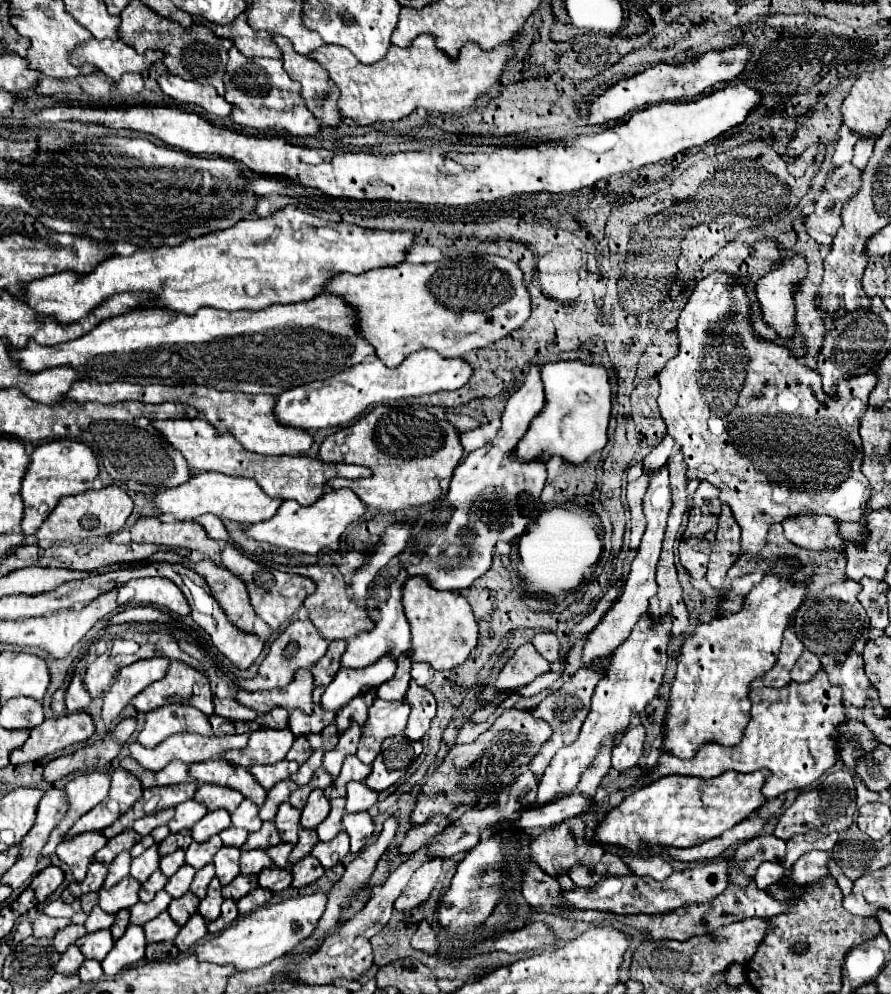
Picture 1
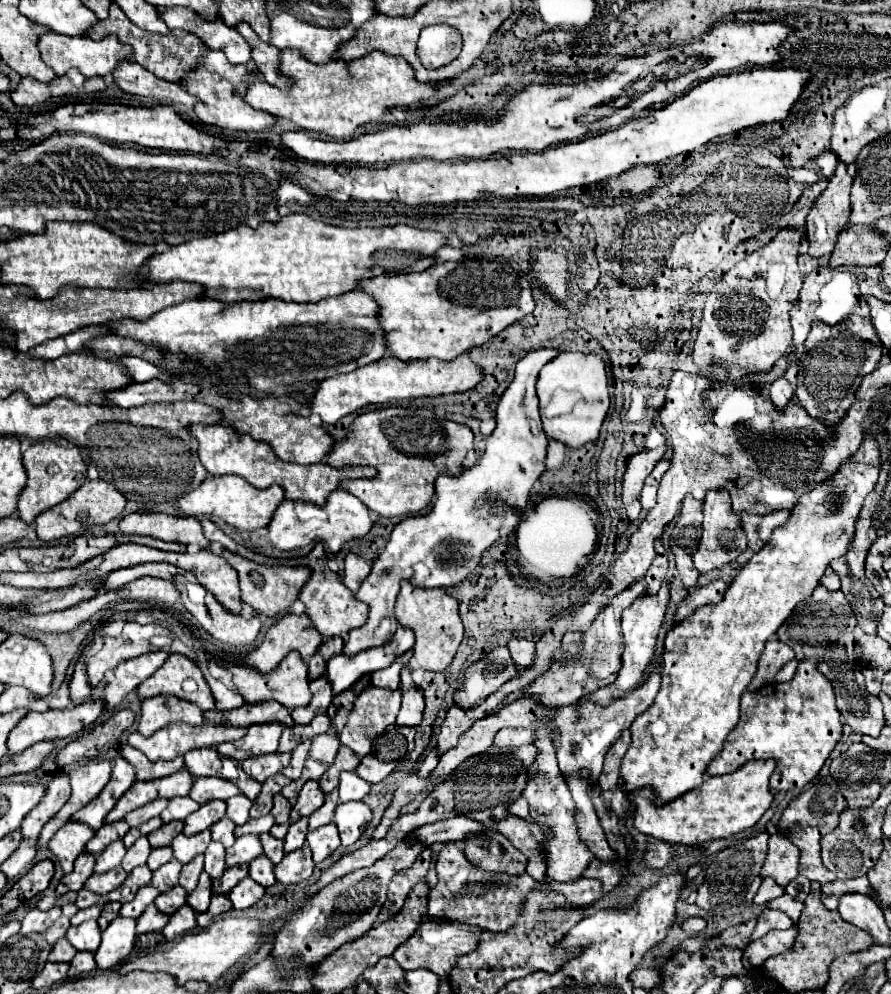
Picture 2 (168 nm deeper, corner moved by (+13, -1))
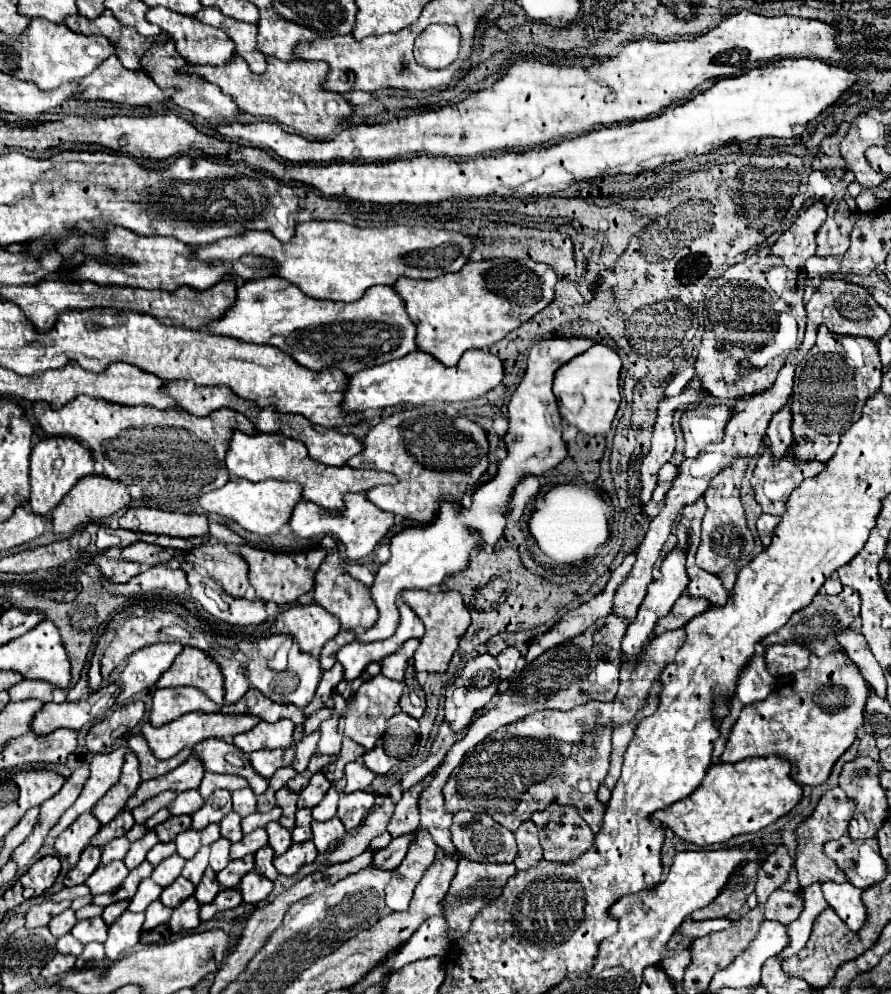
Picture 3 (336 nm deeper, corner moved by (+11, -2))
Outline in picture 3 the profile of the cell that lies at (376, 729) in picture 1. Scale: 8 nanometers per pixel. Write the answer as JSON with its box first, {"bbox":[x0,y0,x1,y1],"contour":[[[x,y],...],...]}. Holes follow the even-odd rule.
{"bbox":[344,675,404,749],"contour":[[[376,675],[374,679],[362,683],[362,687],[356,691],[356,695],[348,703],[348,711],[344,717],[344,735],[352,741],[360,743],[364,749],[374,749],[376,741],[382,737],[386,729],[386,721],[398,713],[398,701],[402,697],[404,683],[386,679],[384,675]]]}

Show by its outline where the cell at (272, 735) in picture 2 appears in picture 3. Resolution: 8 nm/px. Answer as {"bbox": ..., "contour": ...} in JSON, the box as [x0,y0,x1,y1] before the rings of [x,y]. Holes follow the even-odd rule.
{"bbox":[232,719,294,755],"contour":[[[280,719],[276,723],[260,721],[246,735],[236,735],[232,739],[232,745],[236,745],[246,755],[260,749],[286,749],[294,743],[292,733],[294,733],[294,723],[286,719]]]}

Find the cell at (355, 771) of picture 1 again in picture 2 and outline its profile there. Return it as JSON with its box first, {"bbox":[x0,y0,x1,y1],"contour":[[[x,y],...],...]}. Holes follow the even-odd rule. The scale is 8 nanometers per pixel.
{"bbox":[332,746,360,772],"contour":[[[342,746],[336,754],[336,760],[332,764],[332,768],[336,772],[344,772],[344,770],[356,770],[360,764],[360,756],[352,754],[352,750],[348,750],[348,746]]]}

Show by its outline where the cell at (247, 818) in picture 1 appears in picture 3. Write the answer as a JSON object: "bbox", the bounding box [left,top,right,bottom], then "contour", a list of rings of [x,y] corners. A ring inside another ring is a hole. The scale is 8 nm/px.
{"bbox":[232,787,256,817],"contour":[[[250,787],[242,789],[242,791],[234,791],[232,793],[232,801],[234,801],[234,811],[240,815],[240,817],[246,817],[246,815],[252,815],[256,811],[256,795],[252,793]]]}

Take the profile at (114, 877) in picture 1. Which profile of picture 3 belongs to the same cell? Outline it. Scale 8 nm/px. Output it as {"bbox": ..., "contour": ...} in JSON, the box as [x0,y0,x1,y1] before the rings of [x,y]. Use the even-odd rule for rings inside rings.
{"bbox":[102,837,130,865],"contour":[[[118,837],[114,841],[110,841],[104,849],[102,849],[102,863],[108,865],[112,861],[120,861],[124,859],[124,855],[128,853],[130,849],[130,841],[126,837]]]}

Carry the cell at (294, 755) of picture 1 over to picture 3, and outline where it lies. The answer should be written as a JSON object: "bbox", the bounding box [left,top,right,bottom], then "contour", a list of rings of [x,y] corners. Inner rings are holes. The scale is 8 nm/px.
{"bbox":[304,709,332,735],"contour":[[[322,709],[322,711],[316,711],[314,715],[310,715],[306,721],[304,721],[304,735],[310,735],[314,733],[322,721],[330,719],[332,717],[332,711],[330,709]]]}

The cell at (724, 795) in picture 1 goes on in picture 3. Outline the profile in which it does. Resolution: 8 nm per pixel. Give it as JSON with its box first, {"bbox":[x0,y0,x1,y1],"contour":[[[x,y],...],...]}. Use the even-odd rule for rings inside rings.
{"bbox":[650,757,802,847],"contour":[[[750,757],[740,763],[720,763],[712,767],[702,781],[702,787],[690,797],[650,815],[672,829],[680,839],[698,847],[726,843],[728,839],[754,833],[786,815],[802,797],[802,787],[790,779],[790,763],[782,757]]]}

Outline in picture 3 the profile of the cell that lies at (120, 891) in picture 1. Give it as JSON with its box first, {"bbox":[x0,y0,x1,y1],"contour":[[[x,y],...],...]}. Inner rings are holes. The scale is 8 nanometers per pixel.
{"bbox":[86,861,128,895],"contour":[[[124,861],[118,863],[108,863],[108,865],[100,865],[88,879],[86,885],[90,887],[92,895],[100,895],[100,893],[110,893],[116,891],[122,881],[126,879],[128,869],[124,865]]]}

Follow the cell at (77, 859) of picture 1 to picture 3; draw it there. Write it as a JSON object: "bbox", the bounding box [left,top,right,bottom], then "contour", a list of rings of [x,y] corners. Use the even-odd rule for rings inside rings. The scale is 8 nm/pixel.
{"bbox":[54,813,100,867],"contour":[[[92,813],[80,815],[66,831],[62,831],[56,837],[54,849],[58,851],[58,855],[66,857],[70,861],[70,865],[74,867],[80,859],[80,853],[90,843],[90,839],[98,833],[98,829],[100,829],[100,823],[98,823],[98,819],[94,819]]]}

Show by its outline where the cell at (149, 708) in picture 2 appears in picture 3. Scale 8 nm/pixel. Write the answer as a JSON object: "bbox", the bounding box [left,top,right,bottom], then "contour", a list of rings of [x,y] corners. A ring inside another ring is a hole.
{"bbox":[148,687,218,727],"contour":[[[194,687],[158,689],[152,697],[152,709],[148,721],[152,727],[162,727],[192,711],[216,713],[218,705],[210,703],[210,699],[206,699],[206,695],[202,695]]]}

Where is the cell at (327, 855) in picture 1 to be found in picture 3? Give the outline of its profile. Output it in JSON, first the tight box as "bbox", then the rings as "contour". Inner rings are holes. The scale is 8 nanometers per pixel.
{"bbox":[312,817,346,853],"contour":[[[334,817],[330,821],[324,821],[324,823],[312,821],[312,841],[314,841],[318,853],[326,853],[332,843],[336,843],[344,837],[344,833],[346,831],[344,831],[338,817]]]}

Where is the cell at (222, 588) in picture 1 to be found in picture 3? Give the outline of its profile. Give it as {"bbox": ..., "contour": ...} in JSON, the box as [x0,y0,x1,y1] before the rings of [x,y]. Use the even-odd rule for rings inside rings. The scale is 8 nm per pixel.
{"bbox":[194,545,248,597],"contour":[[[202,545],[202,555],[196,557],[194,565],[202,567],[216,583],[222,585],[222,589],[230,597],[244,597],[244,591],[248,589],[248,567],[246,561],[238,555],[226,549],[226,545]]]}

